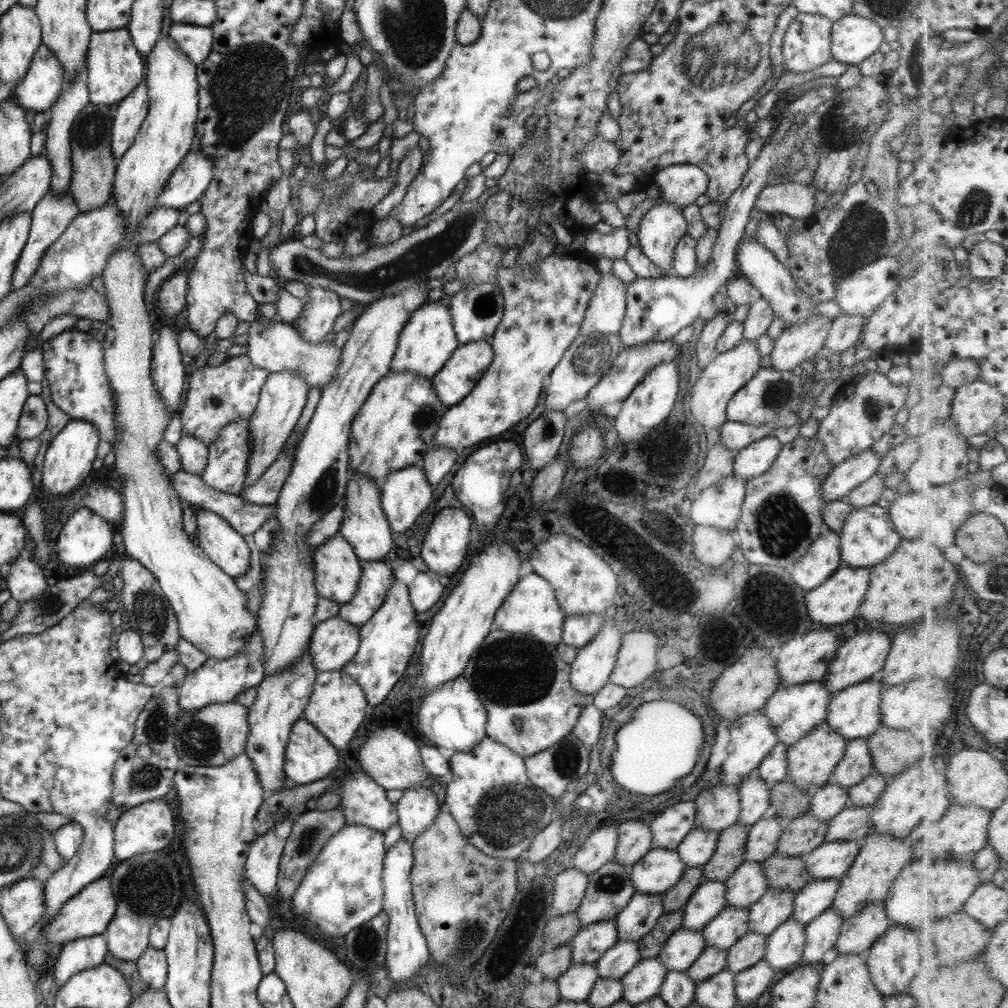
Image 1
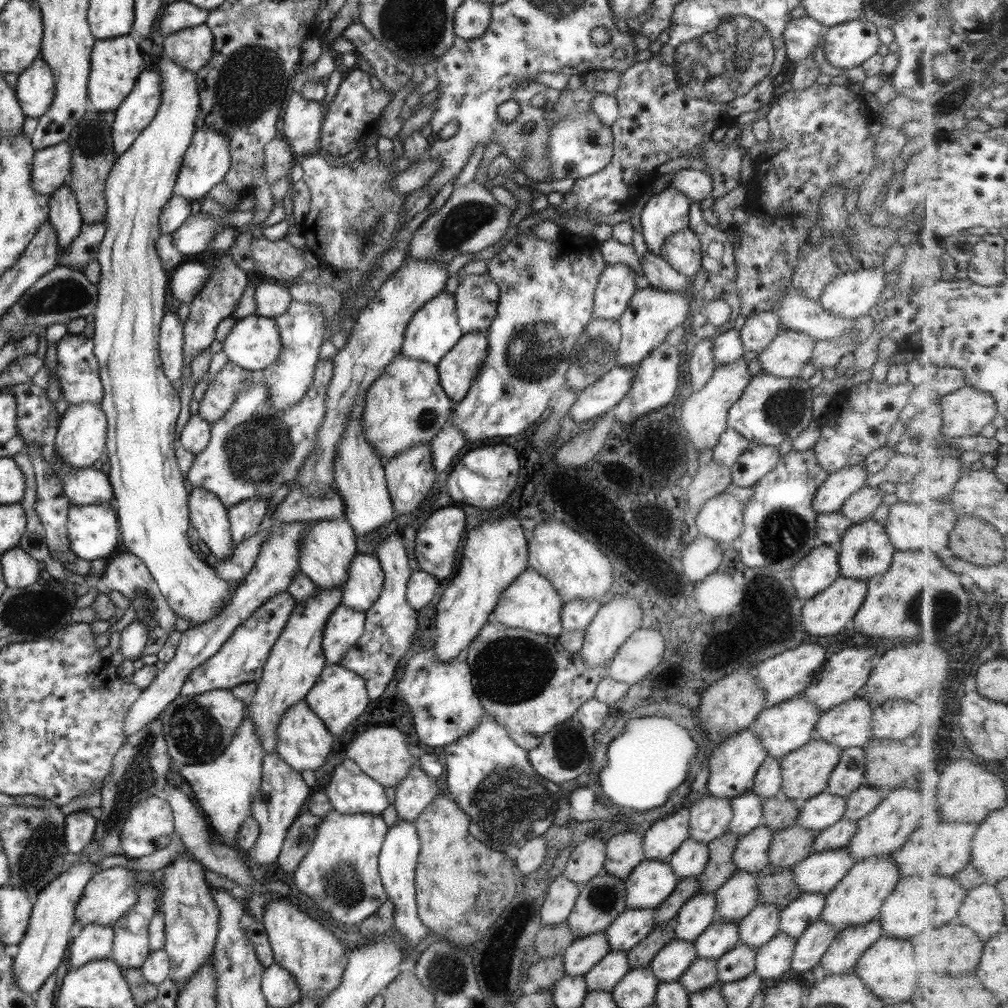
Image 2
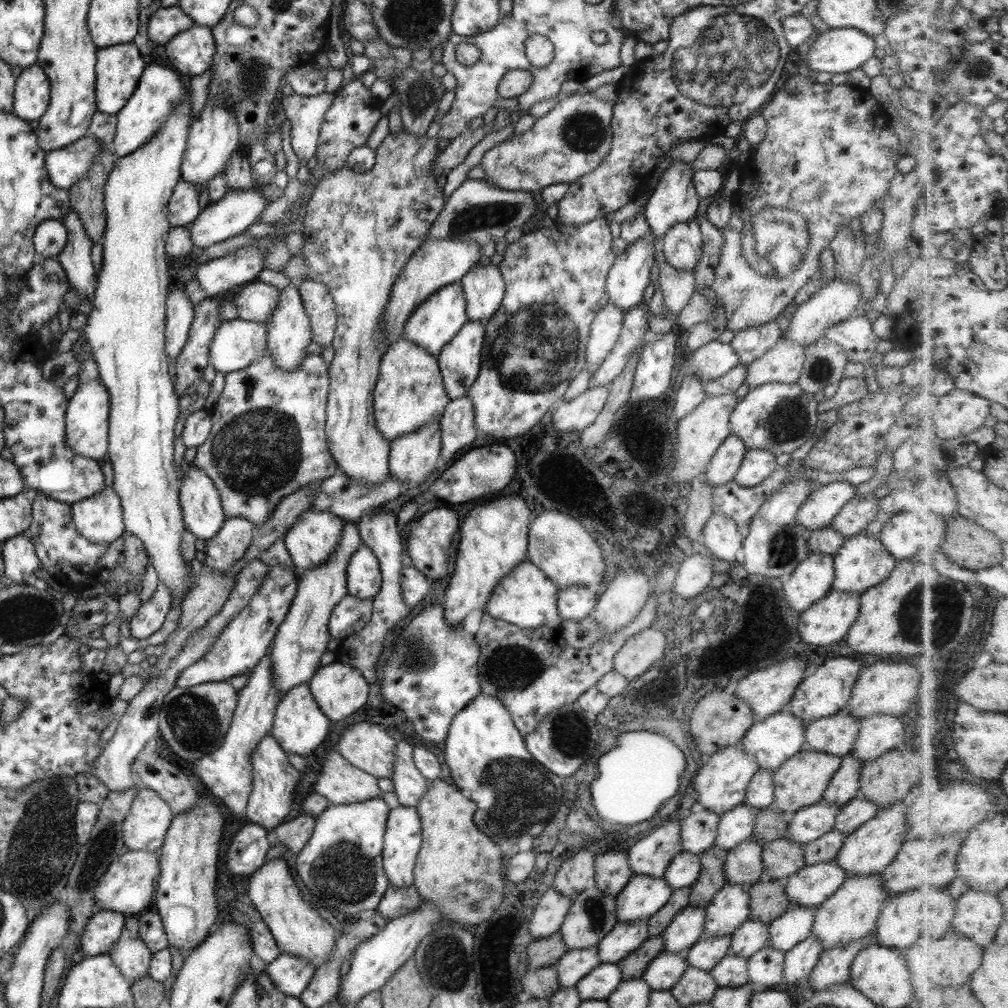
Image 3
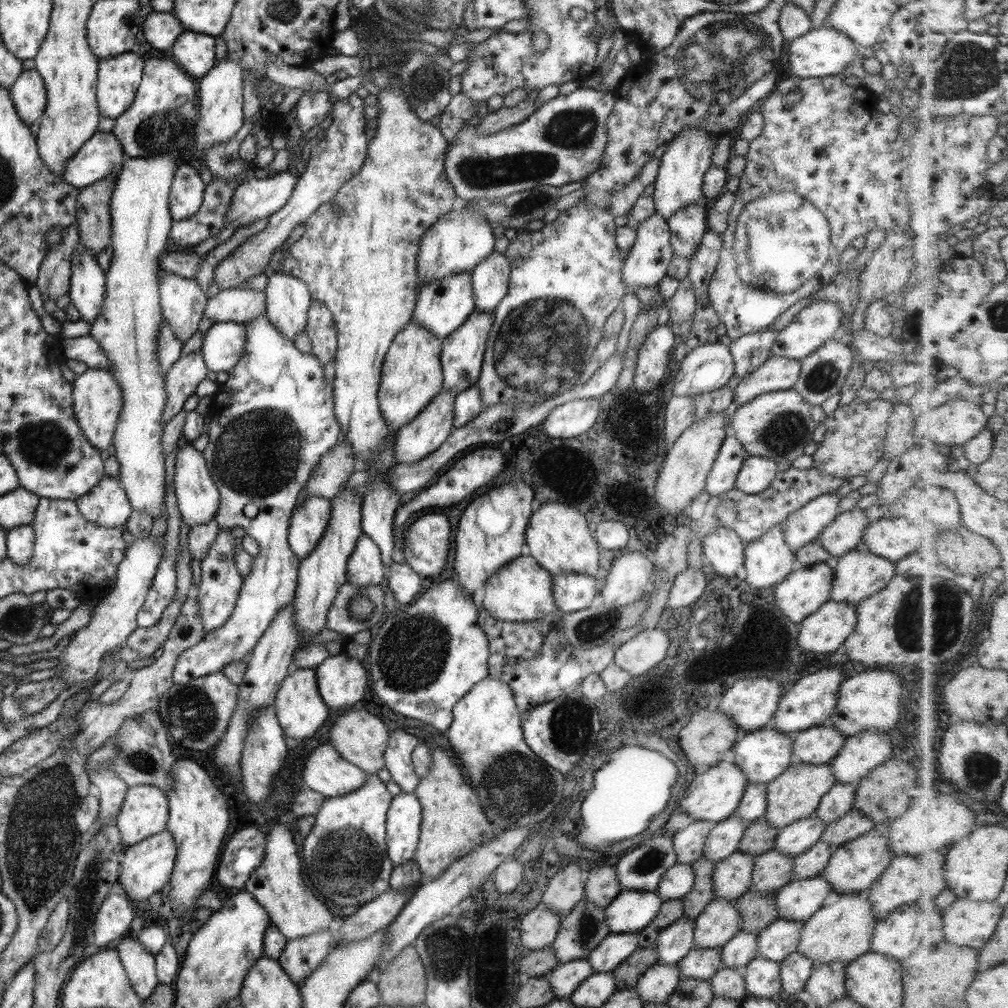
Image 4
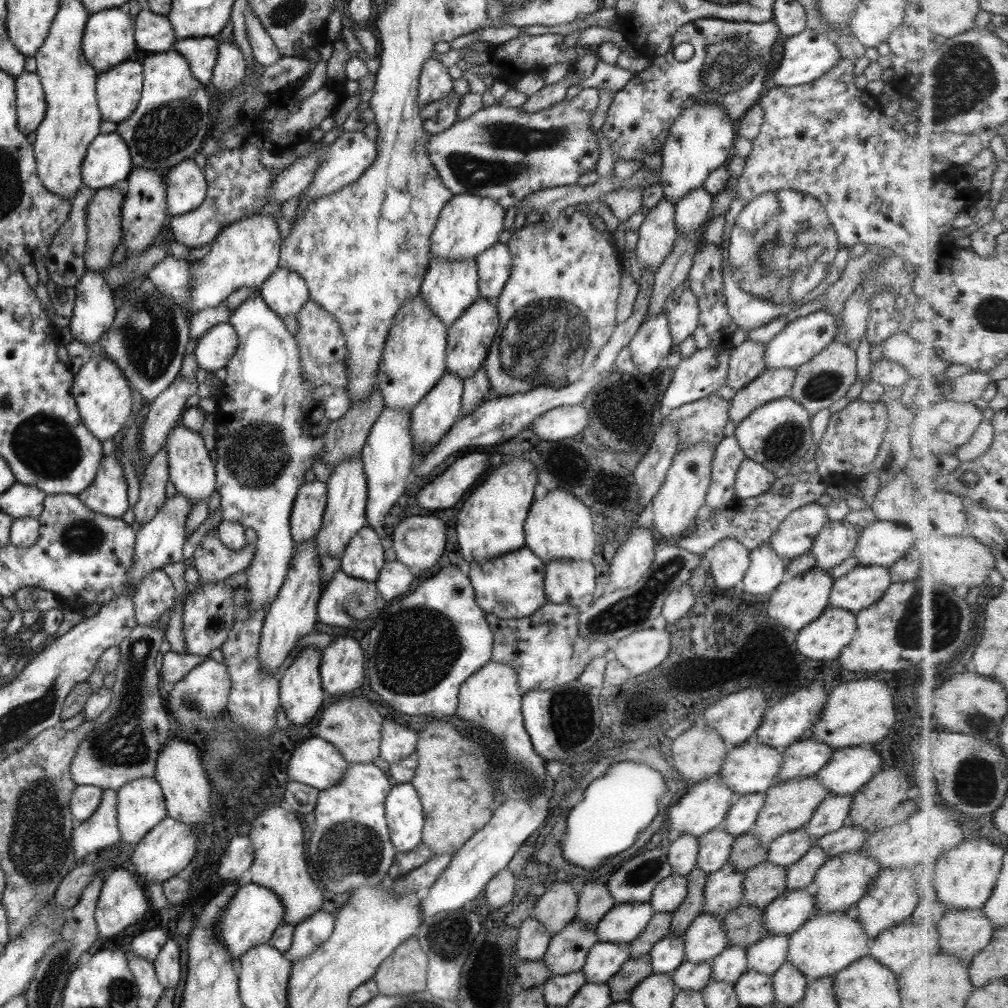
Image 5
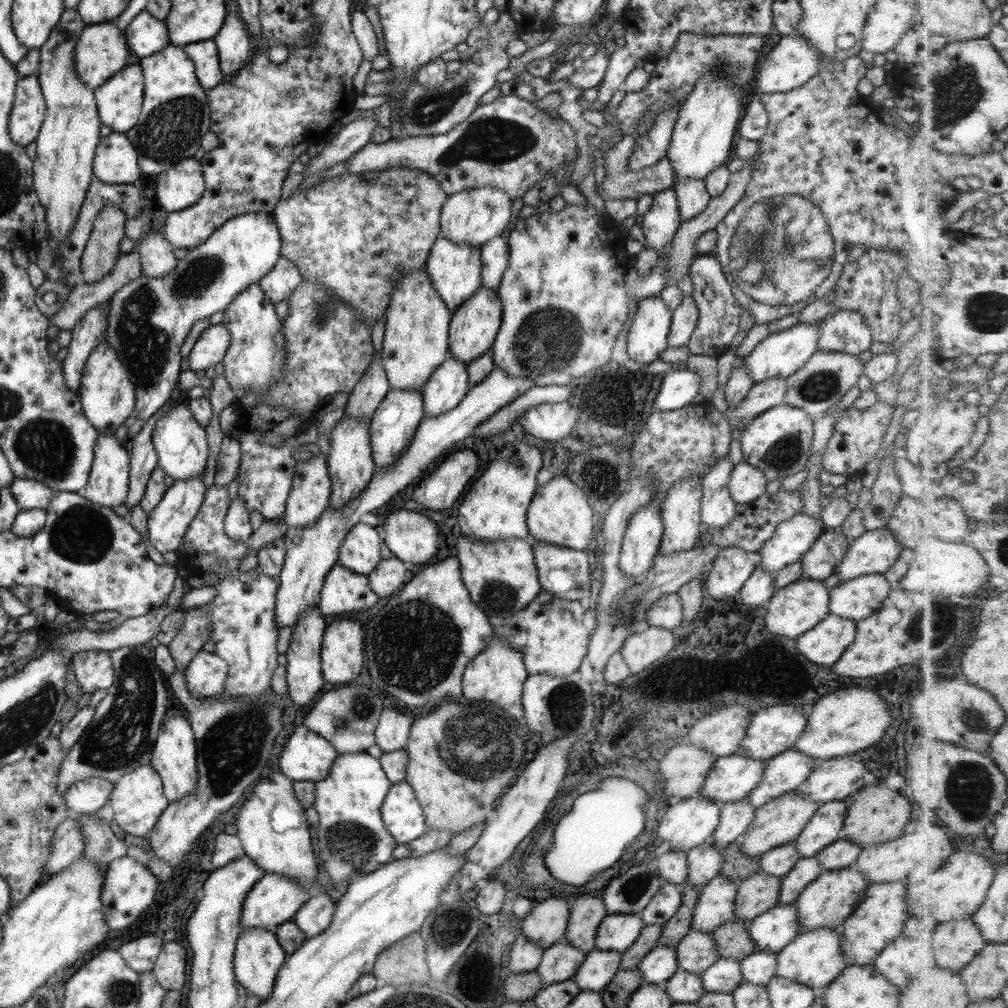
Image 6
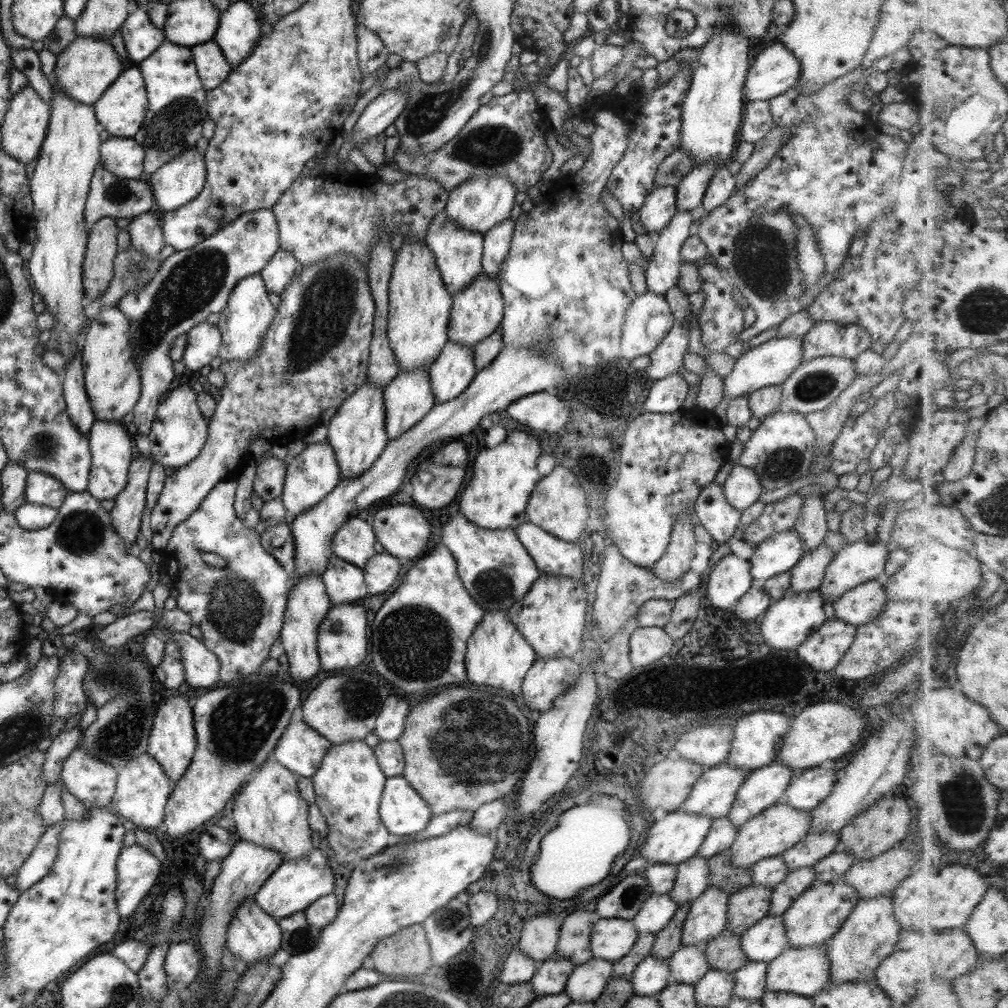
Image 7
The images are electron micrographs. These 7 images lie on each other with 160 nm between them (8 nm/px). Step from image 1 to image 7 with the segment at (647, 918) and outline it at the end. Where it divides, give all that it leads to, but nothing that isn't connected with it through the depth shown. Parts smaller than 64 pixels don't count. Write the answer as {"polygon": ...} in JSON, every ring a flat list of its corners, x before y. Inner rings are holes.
{"polygon":[[591,957,583,964,574,966,567,977,564,990,573,1002,593,1002,603,992,605,985,612,976,612,961]]}

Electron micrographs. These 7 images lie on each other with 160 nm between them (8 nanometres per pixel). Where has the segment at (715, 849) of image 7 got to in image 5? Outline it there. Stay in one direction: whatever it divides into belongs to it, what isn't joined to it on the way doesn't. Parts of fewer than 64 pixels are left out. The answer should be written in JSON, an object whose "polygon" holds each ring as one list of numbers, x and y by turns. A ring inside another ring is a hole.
{"polygon":[[763,793,736,796,725,819,716,828,727,831,734,838,749,832,757,821,759,810,763,807,764,796]]}

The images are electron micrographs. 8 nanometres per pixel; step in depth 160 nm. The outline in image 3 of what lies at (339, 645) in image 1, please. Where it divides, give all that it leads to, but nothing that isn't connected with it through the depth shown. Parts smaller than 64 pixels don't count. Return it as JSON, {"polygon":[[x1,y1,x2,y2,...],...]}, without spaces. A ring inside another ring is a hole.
{"polygon":[[343,596,332,610,328,620,330,638,342,640,348,634,359,632,371,616,372,600]]}

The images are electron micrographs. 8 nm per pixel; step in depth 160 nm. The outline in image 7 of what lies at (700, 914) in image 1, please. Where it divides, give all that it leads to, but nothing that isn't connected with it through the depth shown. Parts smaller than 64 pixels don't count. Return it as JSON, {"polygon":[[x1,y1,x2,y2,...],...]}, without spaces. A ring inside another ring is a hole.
{"polygon":[[647,955,636,964,629,975,629,981,635,995,647,996,657,994,669,983,670,970,668,959,659,960]]}

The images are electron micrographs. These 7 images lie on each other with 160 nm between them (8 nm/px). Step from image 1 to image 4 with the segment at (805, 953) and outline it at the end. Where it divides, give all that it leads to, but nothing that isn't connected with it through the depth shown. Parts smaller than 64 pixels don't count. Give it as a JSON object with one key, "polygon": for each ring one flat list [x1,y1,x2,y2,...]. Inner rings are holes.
{"polygon":[[793,951,779,963,782,989,789,995,801,991,813,969,812,962,800,952]]}

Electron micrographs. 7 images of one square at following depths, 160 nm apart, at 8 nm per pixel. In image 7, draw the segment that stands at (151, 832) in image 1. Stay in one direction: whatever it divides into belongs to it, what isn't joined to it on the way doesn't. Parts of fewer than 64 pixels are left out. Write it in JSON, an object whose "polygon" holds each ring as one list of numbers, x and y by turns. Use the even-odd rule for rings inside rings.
{"polygon":[[147,752,125,762,121,771,116,774,115,792,112,796,112,802,117,807,117,816,121,816,141,830,157,828,162,825,164,808,172,786,159,763,155,762]]}

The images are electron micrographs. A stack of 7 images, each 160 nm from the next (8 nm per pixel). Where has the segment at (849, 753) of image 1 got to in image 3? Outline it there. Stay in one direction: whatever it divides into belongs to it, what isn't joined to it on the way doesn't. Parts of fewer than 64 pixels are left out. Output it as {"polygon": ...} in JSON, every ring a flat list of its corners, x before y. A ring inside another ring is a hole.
{"polygon":[[851,755,840,757,840,767,835,770,834,776,829,780,821,801,839,809,847,804,853,797,858,796,858,781,860,767,858,760]]}

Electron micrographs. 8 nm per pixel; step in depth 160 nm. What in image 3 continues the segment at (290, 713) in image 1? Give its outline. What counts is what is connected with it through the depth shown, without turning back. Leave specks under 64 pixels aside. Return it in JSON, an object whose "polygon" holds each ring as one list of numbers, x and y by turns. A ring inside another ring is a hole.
{"polygon":[[355,521,344,522,335,554,330,556,325,564,310,568,309,570,300,573,300,578,297,579,298,583,296,586,295,597,293,598,292,604,290,605,285,618,277,627,276,635,272,640,270,651,268,652,270,660,270,680,272,680,272,687,278,692,278,694,283,695,298,684,308,683,318,669,319,658,323,656,323,652,325,652,327,648,327,641,330,638,328,632,329,617,331,616,333,607,341,601,343,596,347,595,346,566,349,557,360,547,360,545,360,536,358,535]]}

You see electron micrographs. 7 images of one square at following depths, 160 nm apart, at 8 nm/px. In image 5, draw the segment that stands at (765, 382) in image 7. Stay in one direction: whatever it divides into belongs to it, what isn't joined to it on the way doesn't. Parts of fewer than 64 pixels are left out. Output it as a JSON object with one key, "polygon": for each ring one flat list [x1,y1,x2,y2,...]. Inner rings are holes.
{"polygon":[[817,310,807,316,801,316,793,322,789,322,771,341,765,344,766,349,763,355,765,369,789,368,796,369,805,365,813,356,819,354,827,344,834,341,835,319,831,314]]}

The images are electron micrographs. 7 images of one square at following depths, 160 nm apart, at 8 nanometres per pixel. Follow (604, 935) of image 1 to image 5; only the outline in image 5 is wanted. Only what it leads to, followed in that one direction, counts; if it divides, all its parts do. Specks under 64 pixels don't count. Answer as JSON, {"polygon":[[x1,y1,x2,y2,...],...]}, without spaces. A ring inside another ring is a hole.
{"polygon":[[579,969,578,971,564,975,551,974,540,986,540,989,547,1007,565,1007,577,990,579,990,579,987,585,983,585,975,583,971]]}

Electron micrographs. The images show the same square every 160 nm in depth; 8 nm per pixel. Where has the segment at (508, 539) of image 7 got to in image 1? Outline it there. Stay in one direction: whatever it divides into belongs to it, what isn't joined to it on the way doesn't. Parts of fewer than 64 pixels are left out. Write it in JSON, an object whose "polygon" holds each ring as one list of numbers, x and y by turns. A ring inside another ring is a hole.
{"polygon":[[531,572,519,579,512,592,505,600,502,600,501,606,495,613,493,626,503,632,531,634,541,642,556,647,561,643,561,631,565,617,557,604,550,584]]}

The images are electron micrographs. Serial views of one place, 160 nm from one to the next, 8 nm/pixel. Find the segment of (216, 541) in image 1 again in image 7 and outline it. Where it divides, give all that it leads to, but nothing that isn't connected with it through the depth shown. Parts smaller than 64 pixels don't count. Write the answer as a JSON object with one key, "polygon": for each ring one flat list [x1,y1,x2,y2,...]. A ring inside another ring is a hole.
{"polygon":[[181,385,171,389,155,411,151,423,149,450,152,460,161,466,168,466,176,470,189,464,203,448,207,439,208,421,201,416,196,405,196,393]]}

